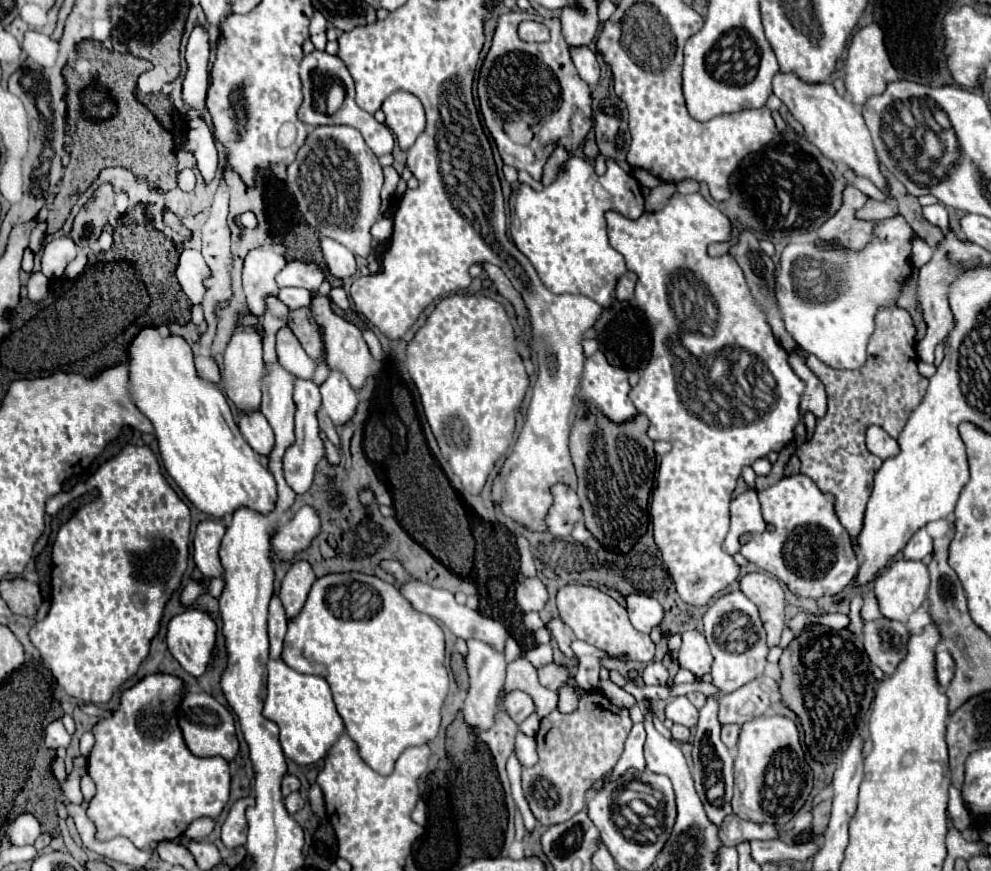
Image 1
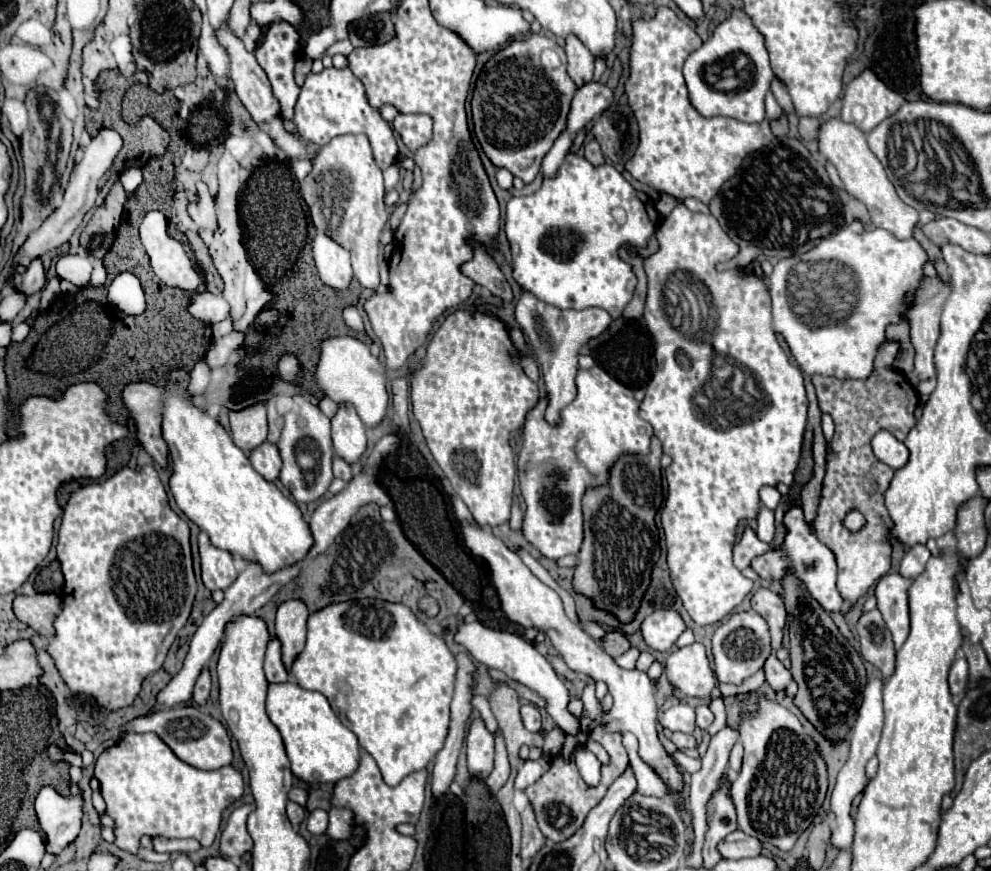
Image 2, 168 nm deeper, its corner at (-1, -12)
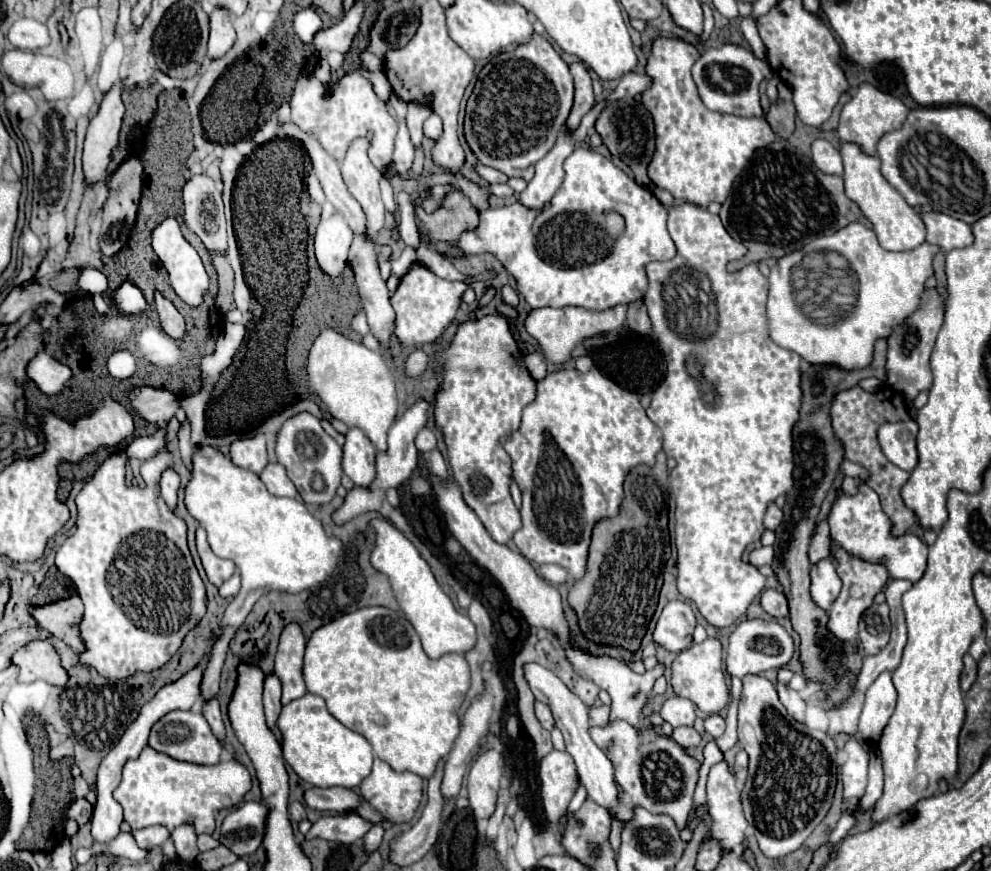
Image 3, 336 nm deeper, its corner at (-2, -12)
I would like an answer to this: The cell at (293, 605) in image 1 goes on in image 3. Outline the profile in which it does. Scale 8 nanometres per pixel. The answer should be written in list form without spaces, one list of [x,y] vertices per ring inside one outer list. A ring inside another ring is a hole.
[[[297,623],[285,625],[279,637],[279,649],[275,655],[275,673],[283,683],[283,705],[299,699],[307,693],[303,683],[301,667],[303,667],[303,651],[305,651],[305,635]]]

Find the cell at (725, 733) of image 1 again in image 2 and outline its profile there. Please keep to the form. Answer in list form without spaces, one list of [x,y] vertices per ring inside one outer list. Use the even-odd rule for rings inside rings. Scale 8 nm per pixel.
[[[738,741],[734,747],[732,747],[732,753],[730,753],[730,769],[734,773],[738,773],[742,767],[742,743]]]

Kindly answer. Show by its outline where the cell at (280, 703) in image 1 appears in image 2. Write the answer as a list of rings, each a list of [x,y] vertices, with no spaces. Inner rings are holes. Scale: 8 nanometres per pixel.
[[[286,681],[268,687],[266,713],[282,735],[292,773],[306,783],[336,783],[358,769],[358,737],[340,723],[322,693],[306,691],[298,683]]]

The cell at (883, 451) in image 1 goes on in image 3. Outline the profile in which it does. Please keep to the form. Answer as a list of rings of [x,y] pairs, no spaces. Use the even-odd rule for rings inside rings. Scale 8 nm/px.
[[[913,419],[899,423],[883,423],[877,435],[883,455],[903,471],[913,471],[913,467],[917,465],[917,423]]]

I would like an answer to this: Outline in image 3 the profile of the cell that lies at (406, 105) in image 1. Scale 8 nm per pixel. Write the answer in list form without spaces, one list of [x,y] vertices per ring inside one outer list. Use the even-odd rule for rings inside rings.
[[[431,115],[425,123],[423,123],[423,133],[425,133],[425,137],[429,137],[429,139],[439,139],[439,135],[441,135],[441,119],[439,119],[439,115]]]

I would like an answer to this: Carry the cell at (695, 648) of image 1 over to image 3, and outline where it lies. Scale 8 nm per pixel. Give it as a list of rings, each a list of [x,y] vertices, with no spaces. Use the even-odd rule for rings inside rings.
[[[705,639],[699,645],[683,649],[671,665],[671,687],[675,695],[693,701],[705,715],[719,713],[729,703],[729,691],[721,667],[721,643],[717,639]]]

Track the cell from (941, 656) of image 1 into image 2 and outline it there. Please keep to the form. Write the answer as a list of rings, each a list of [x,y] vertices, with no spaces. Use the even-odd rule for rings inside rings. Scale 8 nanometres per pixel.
[[[962,651],[956,655],[956,661],[954,661],[952,669],[950,669],[948,683],[950,683],[950,693],[954,697],[962,697],[964,695],[966,683],[968,683],[968,663],[966,663],[966,657],[964,657]]]

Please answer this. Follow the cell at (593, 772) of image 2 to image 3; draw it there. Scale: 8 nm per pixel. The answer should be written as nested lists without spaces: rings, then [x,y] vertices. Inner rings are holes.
[[[525,663],[523,665],[523,675],[525,675],[525,681],[527,681],[531,693],[535,695],[535,699],[545,703],[551,709],[551,713],[555,717],[555,727],[565,737],[567,753],[573,757],[573,761],[577,765],[579,779],[587,789],[587,797],[593,799],[595,803],[603,805],[605,809],[615,811],[617,819],[621,819],[621,821],[631,819],[633,809],[627,807],[627,805],[617,803],[617,789],[615,789],[615,783],[613,783],[613,765],[611,765],[609,757],[603,753],[603,749],[597,747],[595,741],[589,735],[589,715],[587,715],[585,703],[553,671],[549,671],[547,667],[543,667],[539,663]]]

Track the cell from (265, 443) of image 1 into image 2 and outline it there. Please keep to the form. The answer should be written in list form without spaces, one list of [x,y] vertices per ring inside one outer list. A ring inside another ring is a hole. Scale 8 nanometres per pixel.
[[[268,441],[250,453],[250,463],[270,483],[274,483],[278,479],[280,469],[282,469],[282,459],[280,459],[278,447]]]

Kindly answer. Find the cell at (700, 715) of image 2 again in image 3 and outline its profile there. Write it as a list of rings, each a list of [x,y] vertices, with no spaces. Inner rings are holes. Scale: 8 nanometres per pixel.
[[[709,715],[707,719],[705,719],[705,731],[711,735],[711,737],[721,737],[723,735],[723,731],[725,731],[725,719],[721,717],[721,715]]]

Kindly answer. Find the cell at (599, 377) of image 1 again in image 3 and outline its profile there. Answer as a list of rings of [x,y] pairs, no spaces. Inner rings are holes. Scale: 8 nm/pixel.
[[[567,365],[567,367],[561,367],[557,369],[555,373],[549,373],[543,381],[537,381],[537,395],[535,395],[535,401],[531,401],[525,409],[523,409],[523,421],[521,421],[521,427],[517,431],[513,431],[511,439],[505,441],[505,451],[511,455],[513,459],[513,479],[517,481],[519,489],[523,491],[523,507],[521,507],[521,521],[523,521],[523,527],[515,533],[513,541],[517,545],[517,549],[533,563],[559,563],[563,565],[567,571],[569,571],[569,579],[575,581],[575,579],[581,579],[583,577],[583,571],[585,571],[585,565],[587,565],[587,547],[589,547],[589,541],[591,541],[591,529],[593,525],[603,519],[603,517],[611,517],[615,515],[615,511],[619,511],[619,503],[623,499],[623,479],[627,475],[627,471],[639,463],[655,463],[655,455],[657,451],[661,449],[661,431],[659,427],[655,427],[655,423],[651,423],[651,419],[647,417],[645,409],[641,407],[639,403],[639,395],[619,387],[617,383],[613,383],[611,379],[603,377],[599,373],[597,367],[593,367],[591,371],[587,373],[581,373],[577,371],[575,367]]]

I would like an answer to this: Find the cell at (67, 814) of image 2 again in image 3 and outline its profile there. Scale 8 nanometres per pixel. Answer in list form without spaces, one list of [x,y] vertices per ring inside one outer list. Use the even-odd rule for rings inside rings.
[[[81,797],[81,799],[71,801],[71,803],[65,807],[65,811],[63,811],[63,821],[73,819],[73,821],[77,821],[79,827],[83,827],[83,825],[91,819],[91,813],[93,813],[91,803],[89,803],[85,797]]]

